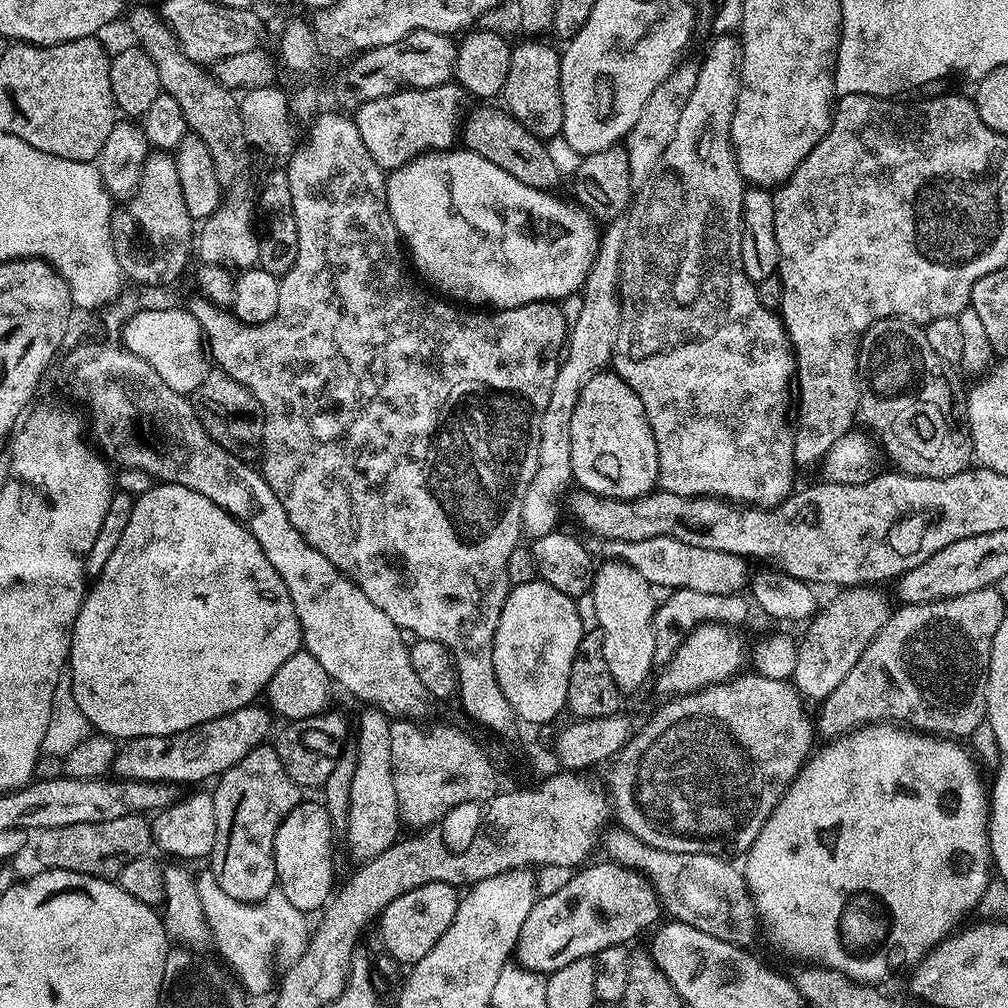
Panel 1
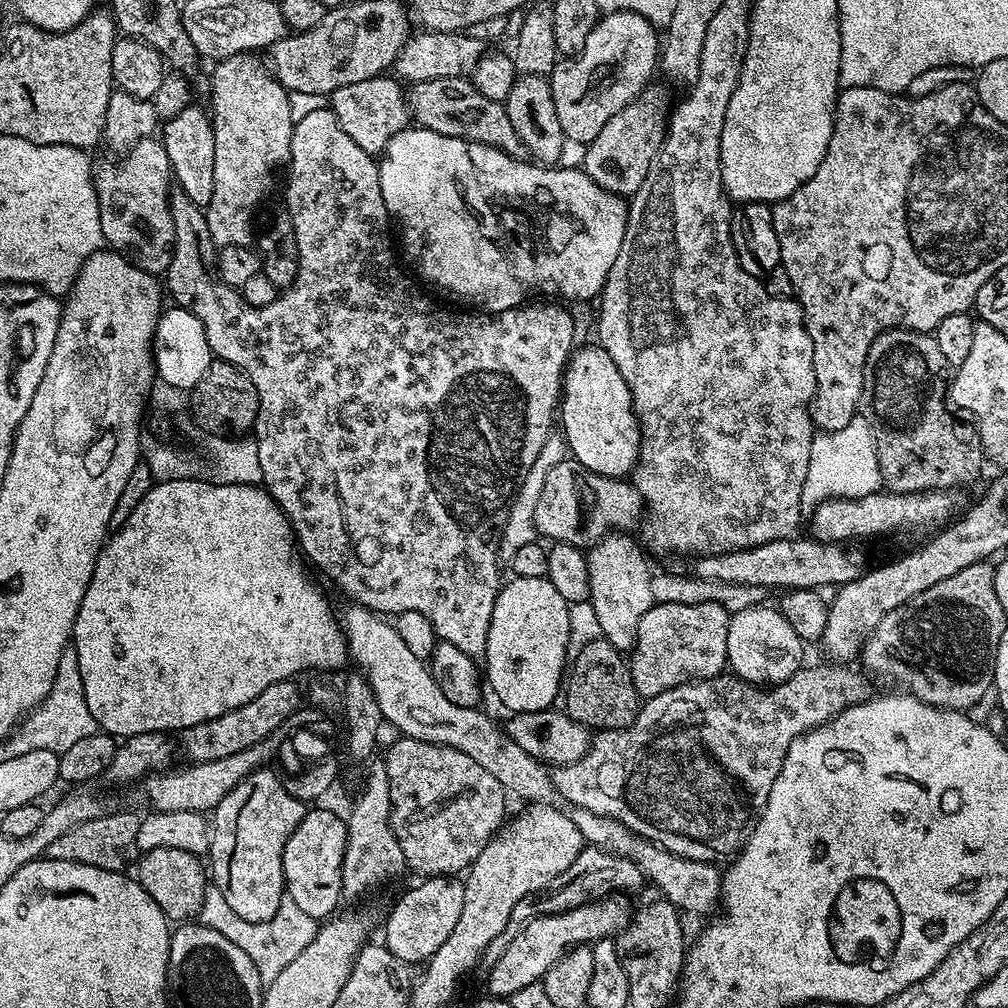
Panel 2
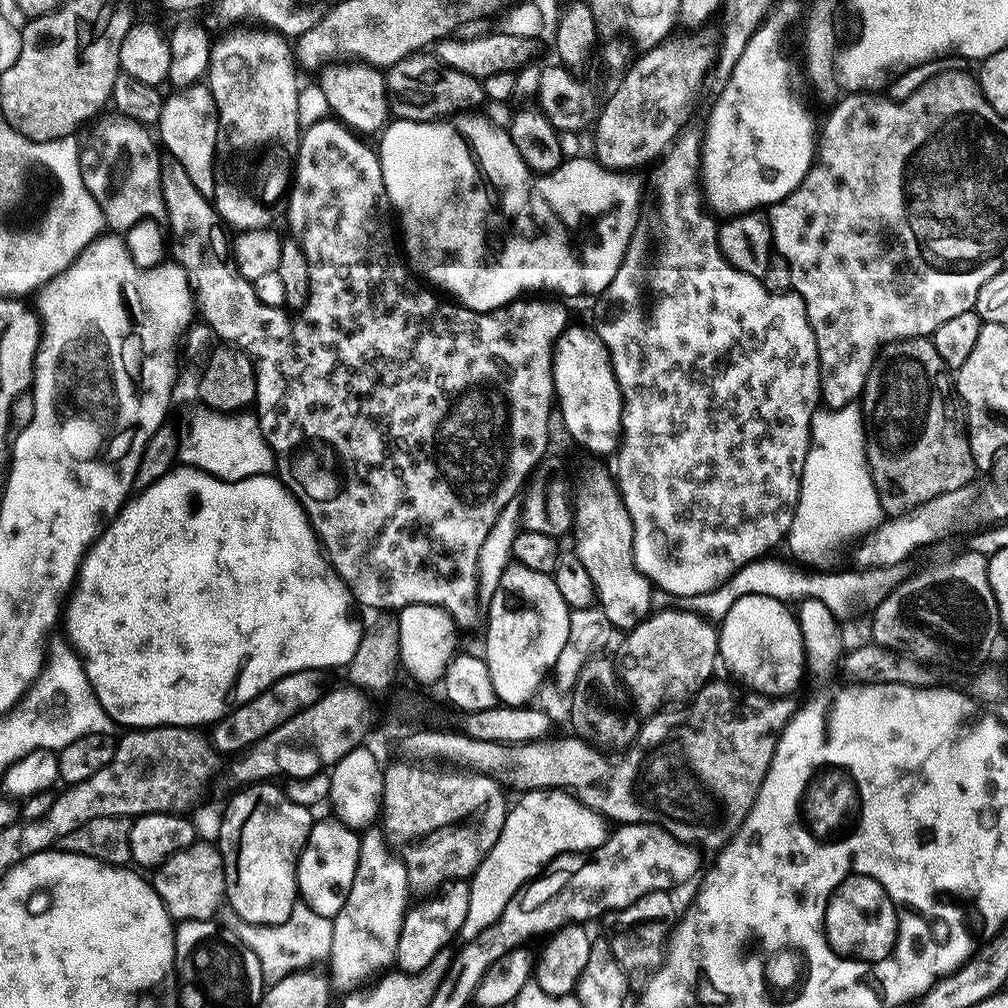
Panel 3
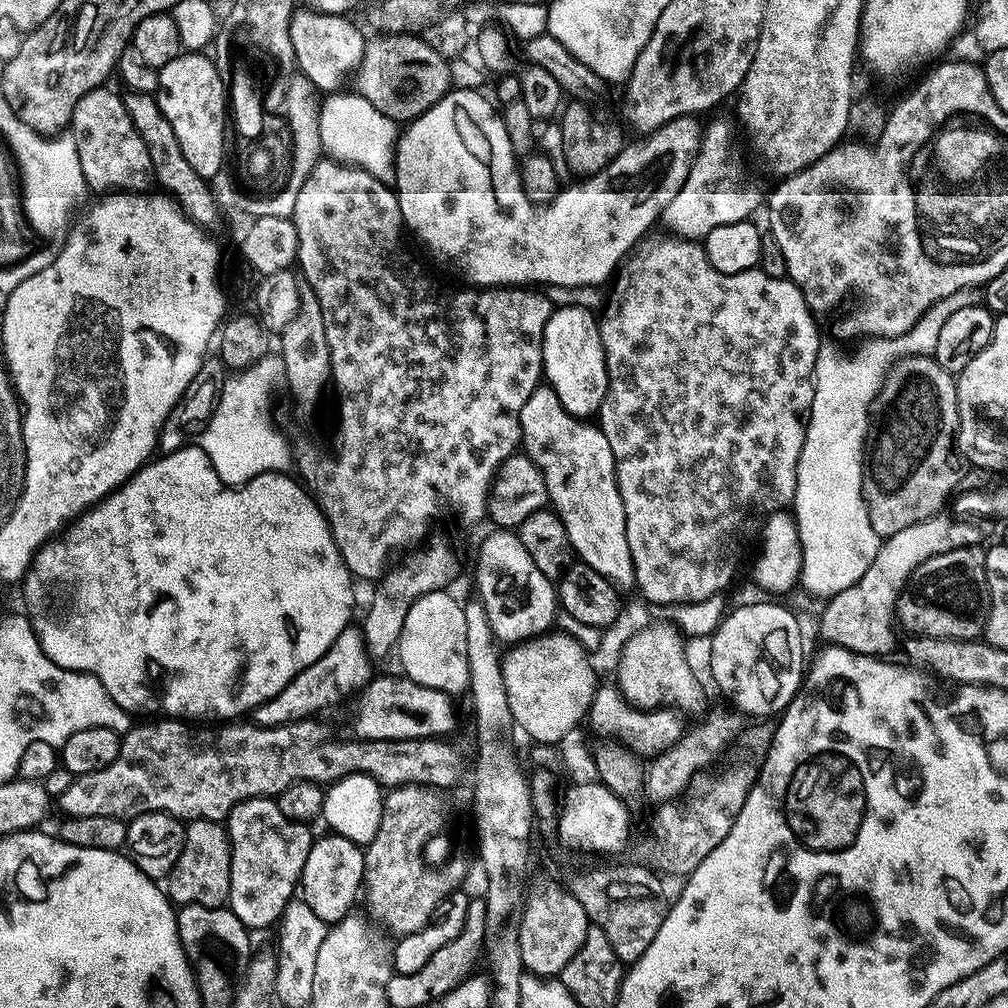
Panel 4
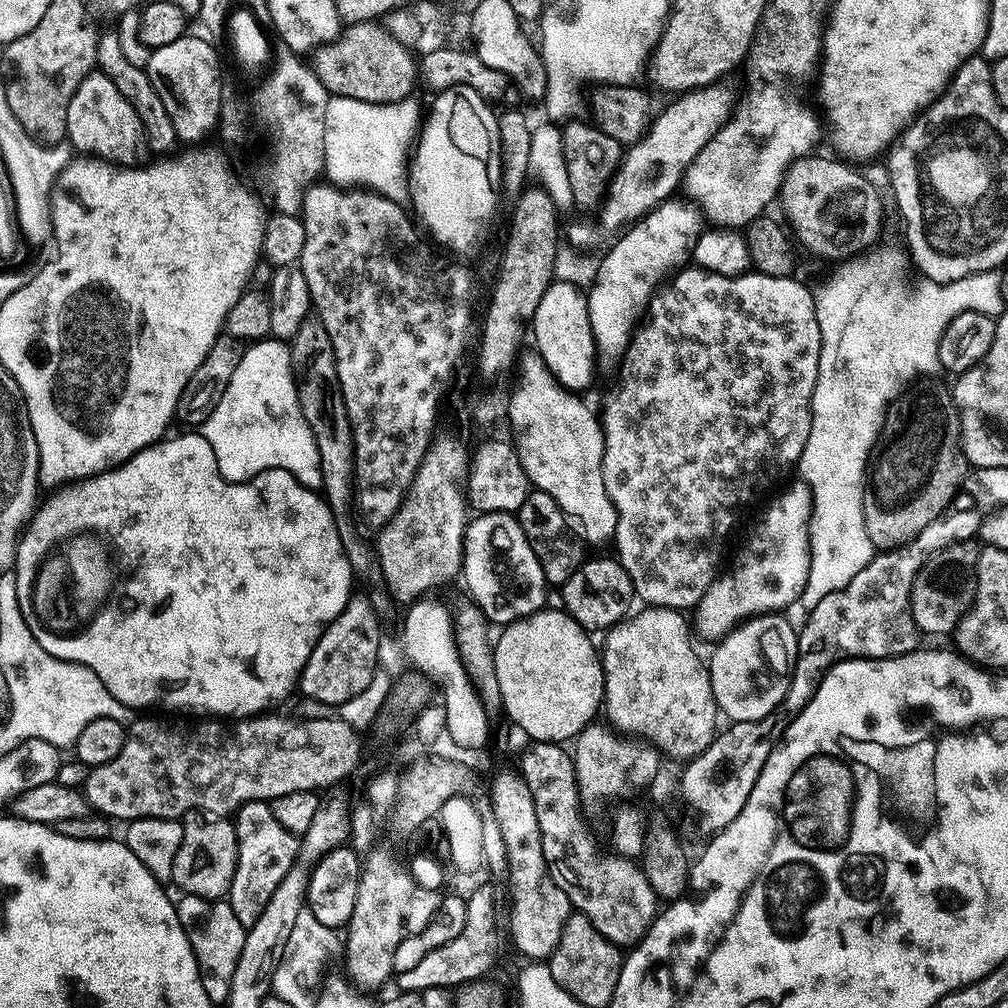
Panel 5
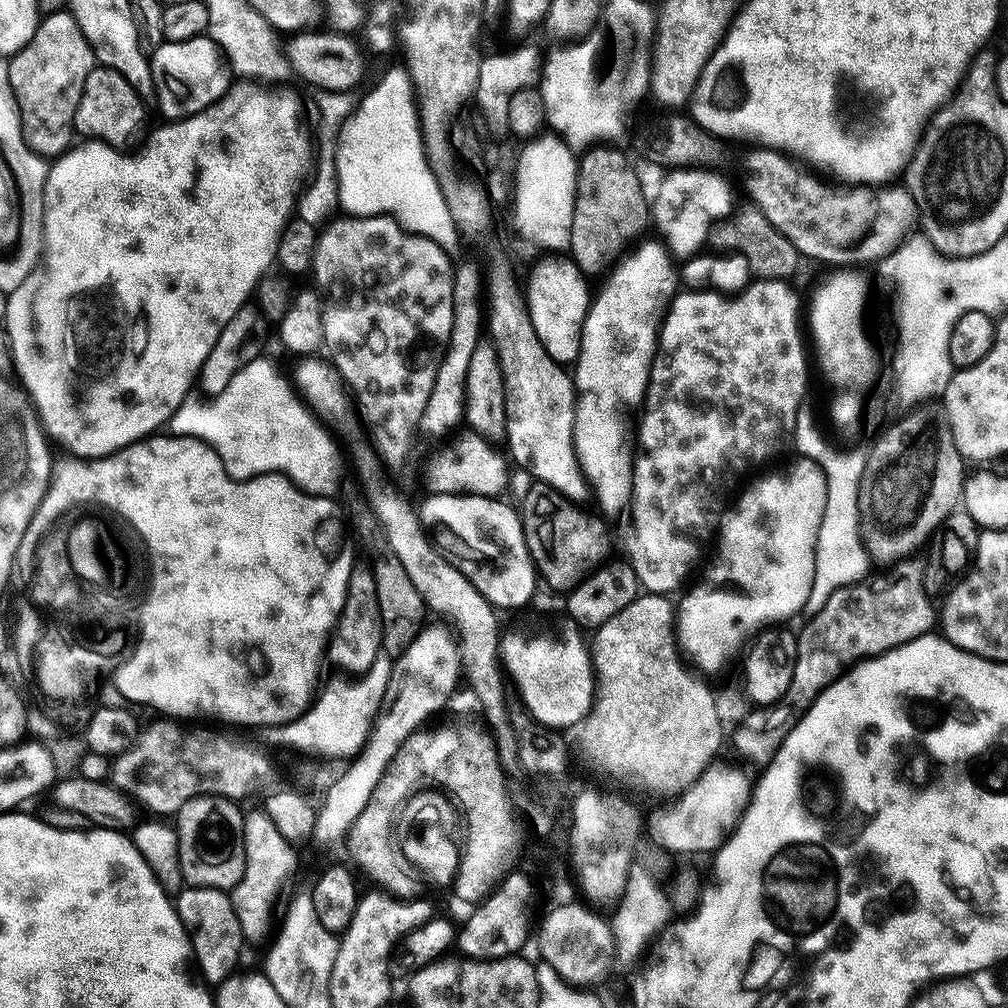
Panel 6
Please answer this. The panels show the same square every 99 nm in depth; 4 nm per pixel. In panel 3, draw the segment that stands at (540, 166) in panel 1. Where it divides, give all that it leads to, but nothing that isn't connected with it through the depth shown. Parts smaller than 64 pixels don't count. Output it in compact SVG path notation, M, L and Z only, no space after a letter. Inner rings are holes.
M421 50L414 56L407 56L402 58L397 62L397 64L392 65L391 68L387 69L386 72L386 92L390 97L390 112L395 119L398 120L438 120L441 118L447 118L453 114L463 114L469 110L479 109L480 103L485 103L486 97L484 94L484 85L481 81L477 80L475 76L470 74L462 74L462 70L454 70L450 66L446 66L440 61L440 57L435 54L429 54L427 51Z

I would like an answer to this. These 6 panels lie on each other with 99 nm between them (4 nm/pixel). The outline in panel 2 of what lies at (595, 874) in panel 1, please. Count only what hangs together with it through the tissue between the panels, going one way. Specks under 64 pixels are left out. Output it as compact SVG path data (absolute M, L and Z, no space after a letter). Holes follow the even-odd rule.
M609 894L598 900L571 908L565 912L536 914L518 930L518 934L502 950L502 958L487 969L487 995L511 998L518 990L538 984L567 952L581 946L591 946L598 940L615 937L632 920L634 904L624 894Z

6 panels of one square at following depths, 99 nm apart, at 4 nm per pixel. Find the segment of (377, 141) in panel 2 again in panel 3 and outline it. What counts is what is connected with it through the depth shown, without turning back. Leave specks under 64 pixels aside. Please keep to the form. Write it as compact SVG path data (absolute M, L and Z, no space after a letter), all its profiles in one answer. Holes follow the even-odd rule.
M332 62L319 69L318 85L329 103L329 113L360 134L379 133L390 120L390 100L386 95L386 76L381 69L363 62Z

